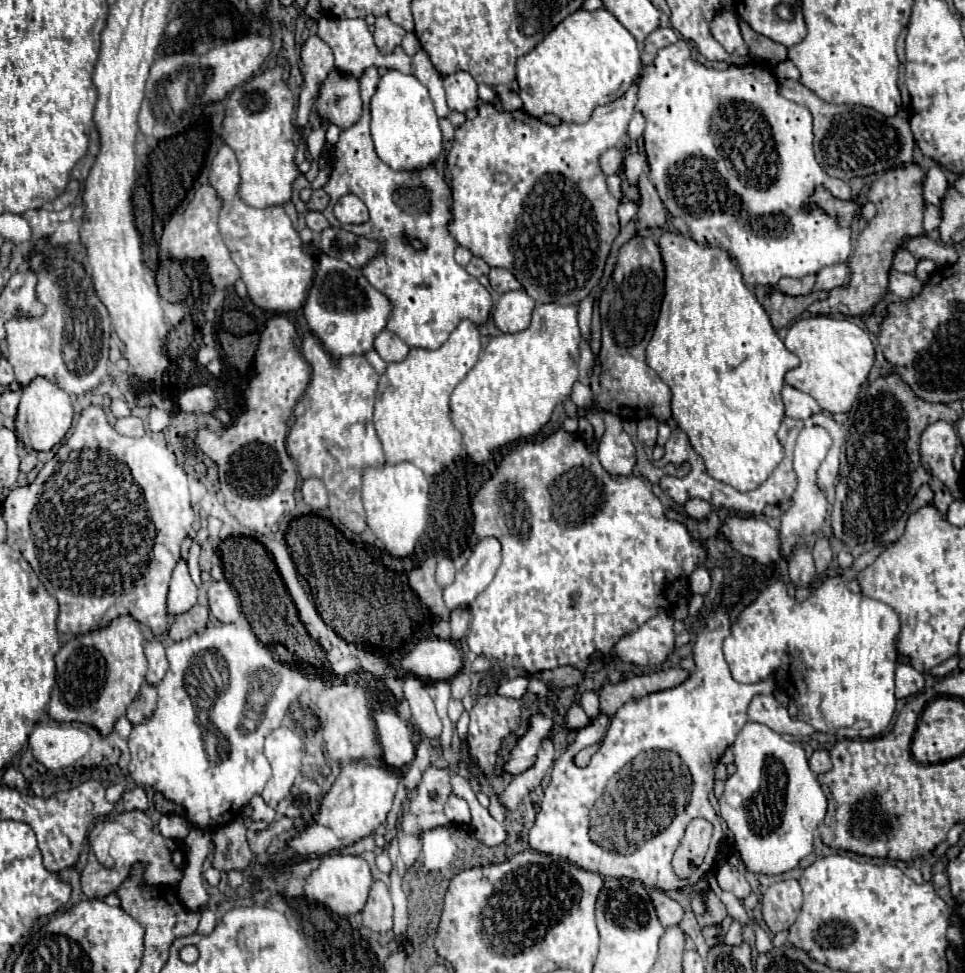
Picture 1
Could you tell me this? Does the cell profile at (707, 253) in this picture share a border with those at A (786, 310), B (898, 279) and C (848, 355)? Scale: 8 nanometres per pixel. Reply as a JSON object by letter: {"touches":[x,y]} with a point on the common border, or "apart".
{"A":{"touches":[764,309]},"B":"apart","C":{"touches":[794,354]}}

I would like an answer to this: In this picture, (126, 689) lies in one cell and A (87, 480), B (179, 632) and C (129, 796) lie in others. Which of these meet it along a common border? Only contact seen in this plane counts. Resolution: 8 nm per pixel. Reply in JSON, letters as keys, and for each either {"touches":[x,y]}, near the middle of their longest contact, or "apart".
{"A":{"touches":[110,621]},"B":"apart","C":"apart"}

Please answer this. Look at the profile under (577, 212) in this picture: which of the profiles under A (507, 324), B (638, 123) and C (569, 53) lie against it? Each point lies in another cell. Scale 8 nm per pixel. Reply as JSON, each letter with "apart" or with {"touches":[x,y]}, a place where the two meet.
{"A":{"touches":[529,295]},"B":{"touches":[627,126]},"C":{"touches":[596,107]}}

